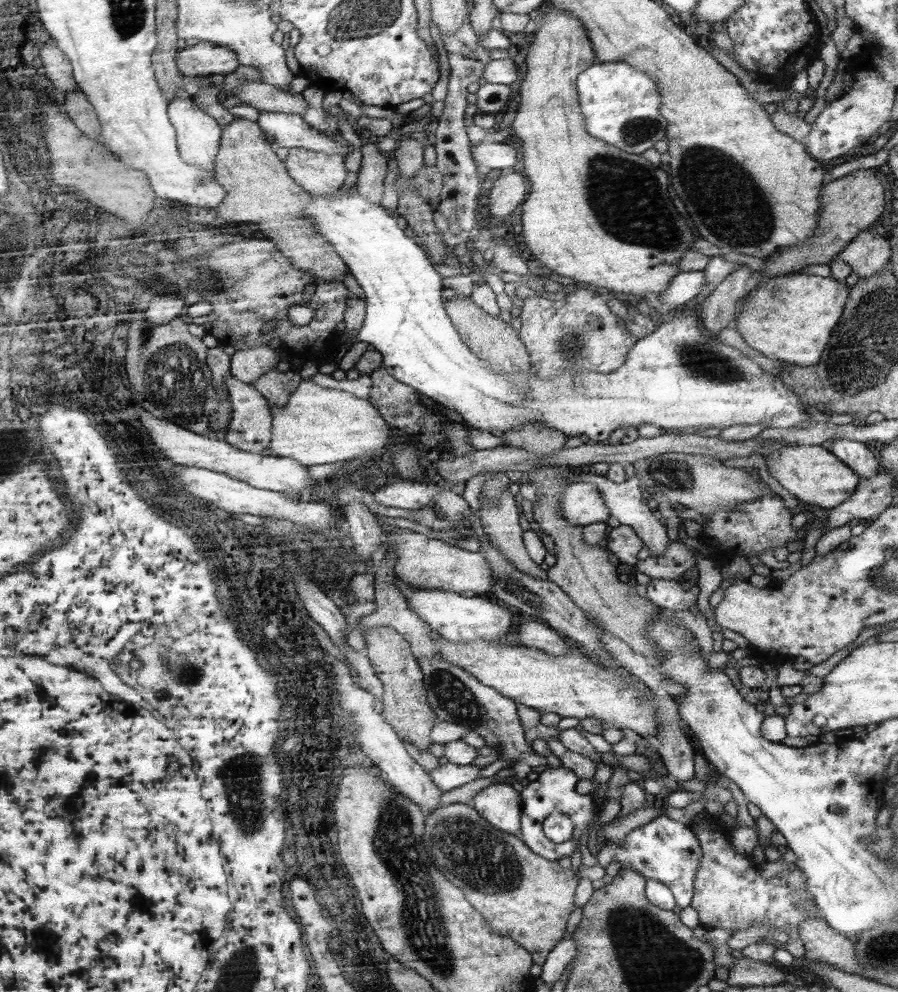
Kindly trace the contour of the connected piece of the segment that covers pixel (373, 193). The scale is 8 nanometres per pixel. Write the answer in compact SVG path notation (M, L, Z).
M370 135L364 139L361 153L362 164L358 172L356 190L371 202L381 203L384 194L384 178L388 171L388 156L379 151L374 138Z

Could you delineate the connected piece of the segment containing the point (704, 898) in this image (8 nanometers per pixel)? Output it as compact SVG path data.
M720 820L716 824L704 823L697 827L691 823L691 827L703 849L702 862L695 874L694 896L691 901L691 907L699 914L699 926L726 929L734 933L750 927L752 923L766 923L768 920L772 929L785 932L789 939L781 943L774 937L762 937L757 942L774 944L777 949L788 950L796 959L804 957L807 947L800 936L799 926L807 916L795 905L789 886L780 877L762 878L759 866L751 861L751 857L740 854L732 846L728 836L722 832L726 826Z

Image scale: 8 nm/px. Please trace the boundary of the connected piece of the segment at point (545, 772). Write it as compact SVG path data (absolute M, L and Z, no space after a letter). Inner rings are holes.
M546 766L537 771L531 779L519 787L520 794L522 795L522 828L518 836L523 839L536 854L543 855L543 857L548 860L558 861L563 856L570 856L572 852L574 852L576 844L579 843L580 838L582 838L582 834L584 834L586 830L588 830L589 834L589 831L598 824L598 814L602 807L594 811L590 793L580 794L576 791L576 783L579 781L579 776L575 774L575 771L567 767L560 766L558 768L552 768ZM552 811L561 812L572 819L574 832L570 840L556 844L544 834L542 823L547 816L552 814Z

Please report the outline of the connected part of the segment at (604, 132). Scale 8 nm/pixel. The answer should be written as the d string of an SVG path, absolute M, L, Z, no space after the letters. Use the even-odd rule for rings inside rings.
M627 62L594 63L579 74L578 91L587 130L596 139L631 154L642 154L667 134L658 83Z

